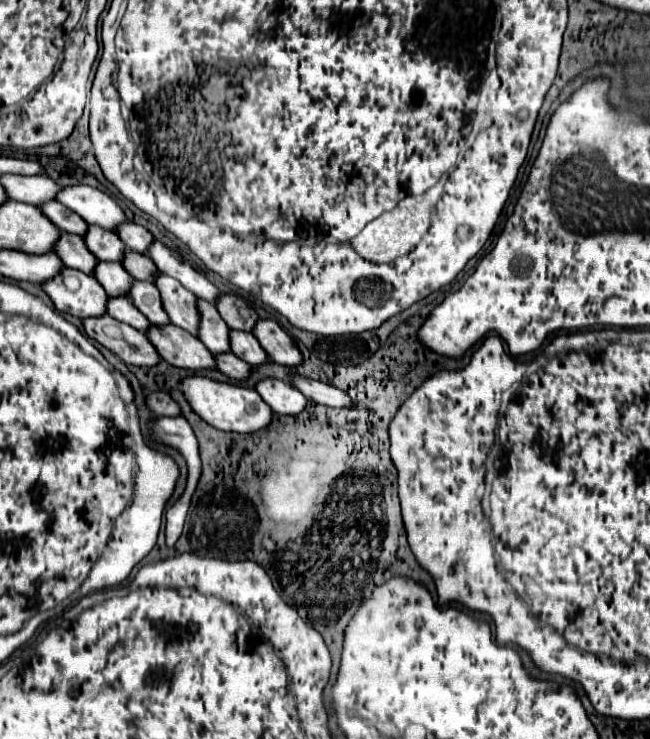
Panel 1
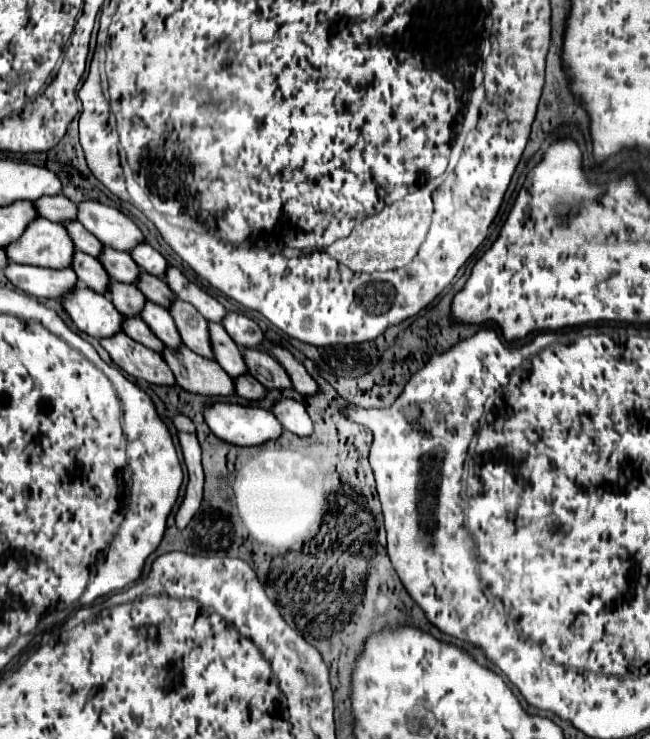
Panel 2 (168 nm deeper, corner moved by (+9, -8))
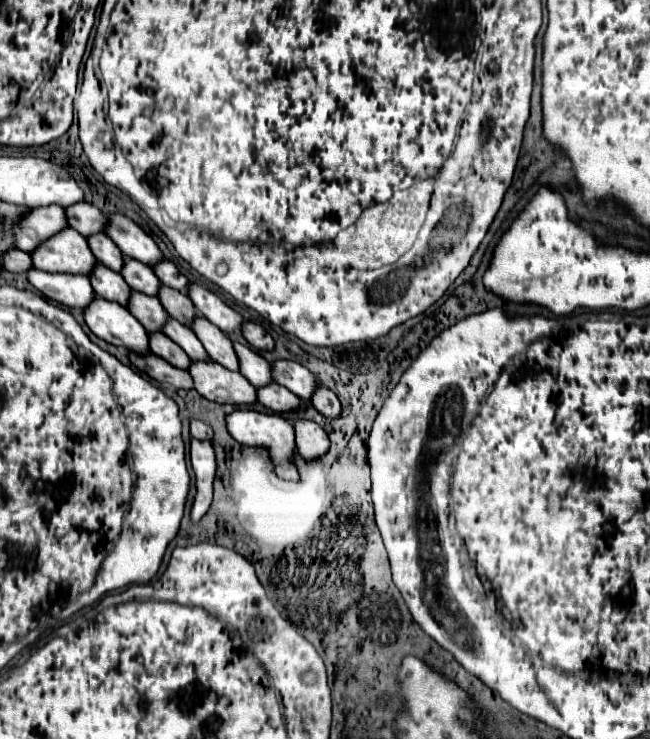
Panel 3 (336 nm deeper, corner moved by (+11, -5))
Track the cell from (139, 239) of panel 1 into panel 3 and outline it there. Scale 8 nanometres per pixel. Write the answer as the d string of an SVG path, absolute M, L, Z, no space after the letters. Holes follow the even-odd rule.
M164 259L164 261L158 263L154 269L156 269L156 275L160 277L162 285L172 287L172 289L176 289L176 291L188 291L190 281L188 281L182 273L178 273L178 269L174 267L174 263L170 263L170 261Z

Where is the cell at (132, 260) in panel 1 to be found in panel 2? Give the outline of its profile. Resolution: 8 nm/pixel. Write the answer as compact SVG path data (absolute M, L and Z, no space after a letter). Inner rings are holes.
M142 272L136 284L140 286L138 290L142 290L142 294L146 294L146 298L148 298L148 300L152 300L154 304L160 304L160 306L168 308L168 306L170 306L170 302L174 300L172 290L166 286L166 282L164 282L162 278L154 278L152 274Z

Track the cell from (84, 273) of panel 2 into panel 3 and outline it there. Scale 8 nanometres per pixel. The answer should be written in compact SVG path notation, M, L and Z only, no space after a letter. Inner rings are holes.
M98 263L94 267L94 271L90 273L90 283L92 283L98 297L102 297L106 301L120 303L122 307L128 307L132 289L128 287L128 283L124 281L124 277L120 273Z

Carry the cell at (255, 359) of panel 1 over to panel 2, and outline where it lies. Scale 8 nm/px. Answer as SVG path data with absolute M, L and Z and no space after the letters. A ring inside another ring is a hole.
M246 348L242 350L244 362L248 368L248 374L254 376L262 386L266 388L292 388L288 374L284 368L274 362L274 358L258 348Z

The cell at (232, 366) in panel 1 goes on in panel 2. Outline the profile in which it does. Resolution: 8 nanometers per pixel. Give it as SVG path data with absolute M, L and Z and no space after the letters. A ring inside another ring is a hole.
M242 374L234 380L234 386L236 386L236 394L248 398L248 400L258 400L266 394L266 388L256 380L252 378L250 374Z

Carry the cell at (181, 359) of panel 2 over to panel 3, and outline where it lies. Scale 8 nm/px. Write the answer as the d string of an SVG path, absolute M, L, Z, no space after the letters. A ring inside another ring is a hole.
M196 361L190 367L194 389L214 403L252 405L256 403L256 387L238 371L228 371L220 363Z

